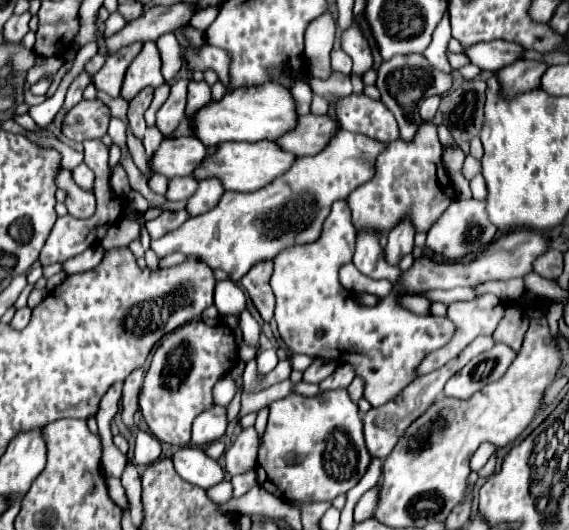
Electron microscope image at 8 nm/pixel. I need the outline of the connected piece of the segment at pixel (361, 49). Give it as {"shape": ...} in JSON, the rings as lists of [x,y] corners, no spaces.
{"shape":[[[356,22],[350,24],[350,28],[346,28],[340,36],[340,48],[352,58],[354,68],[352,74],[360,76],[372,68],[372,50],[370,50],[370,42],[364,38],[364,32],[360,30],[360,26]]]}

